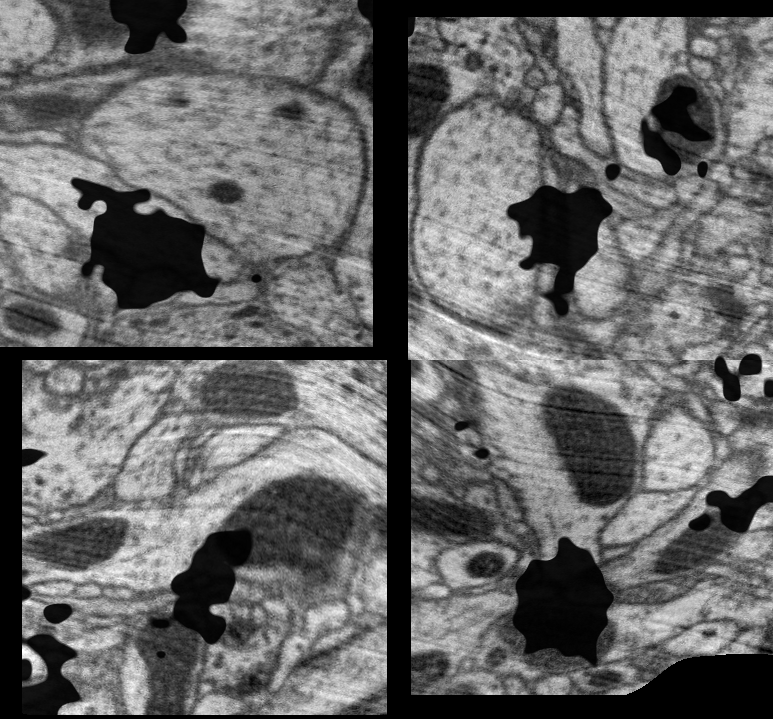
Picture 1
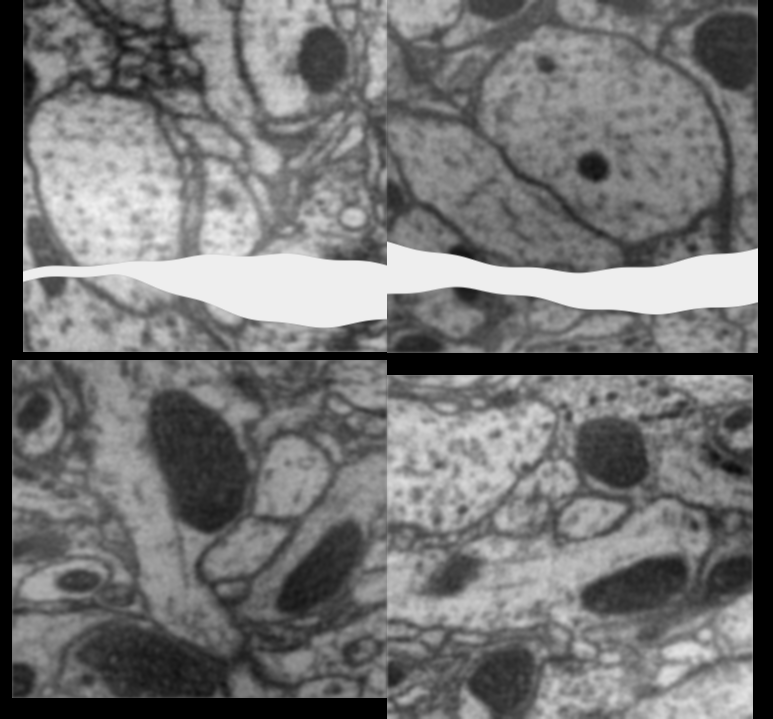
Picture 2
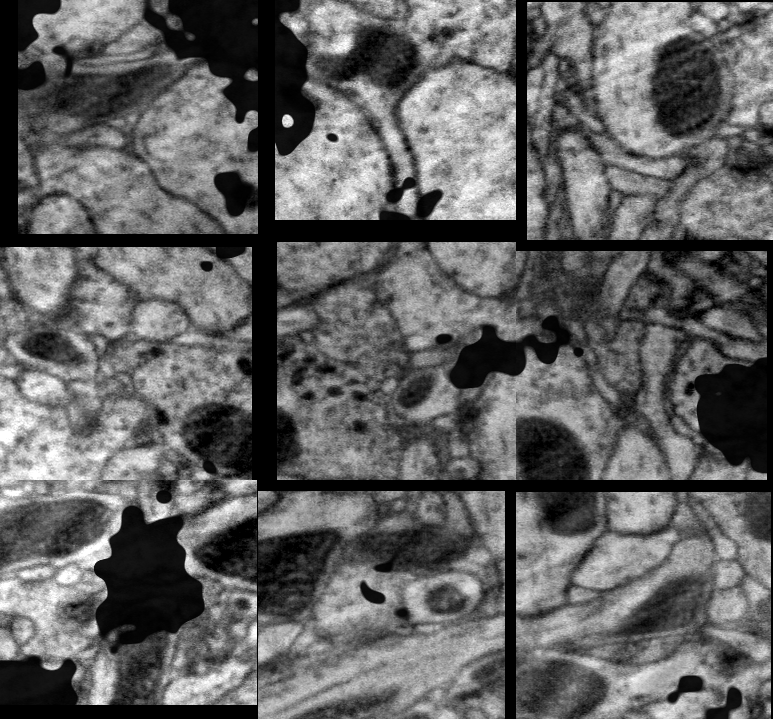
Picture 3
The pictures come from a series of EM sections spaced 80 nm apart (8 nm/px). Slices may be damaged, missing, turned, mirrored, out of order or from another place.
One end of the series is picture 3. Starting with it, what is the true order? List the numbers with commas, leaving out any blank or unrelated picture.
3, 1, 2

